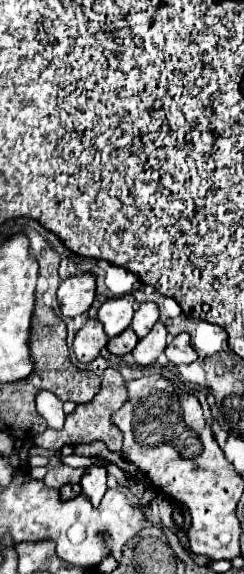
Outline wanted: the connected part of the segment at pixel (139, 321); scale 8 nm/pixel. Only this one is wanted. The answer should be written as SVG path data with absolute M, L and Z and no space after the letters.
M147 301L147 303L141 303L141 305L139 305L139 309L135 311L135 317L133 317L131 327L135 329L137 337L141 339L141 337L145 337L145 335L153 329L153 325L157 323L157 319L159 319L157 303Z

